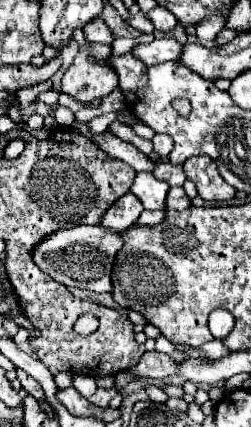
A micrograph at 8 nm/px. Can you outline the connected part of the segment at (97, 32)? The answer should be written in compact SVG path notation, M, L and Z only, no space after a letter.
M94 17L90 23L86 23L82 27L82 31L84 31L84 35L86 35L86 39L90 43L106 43L106 45L112 45L112 41L114 41L112 31L106 27L106 23L100 17Z

